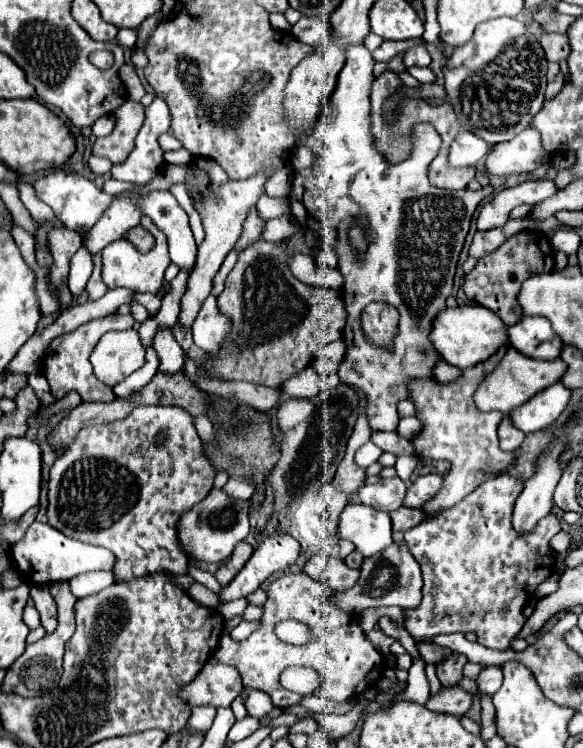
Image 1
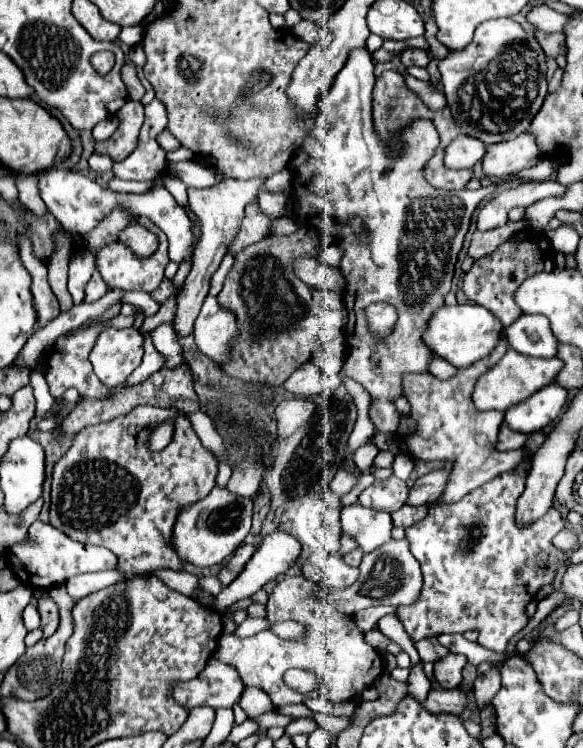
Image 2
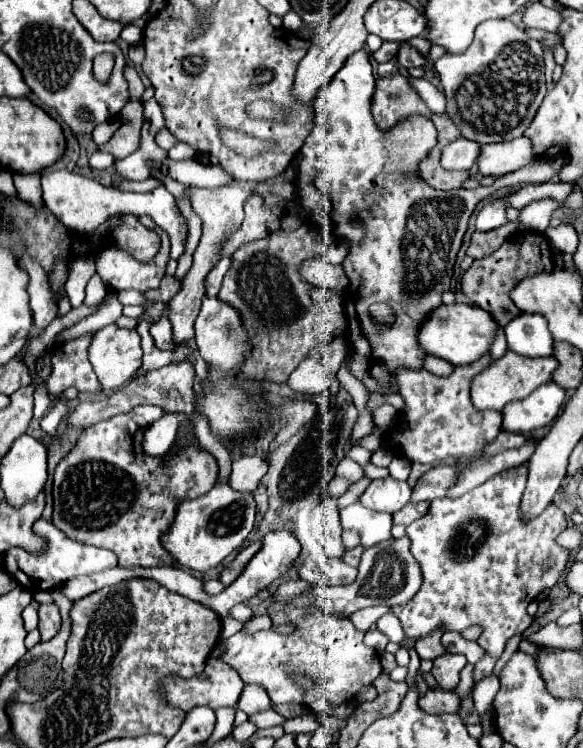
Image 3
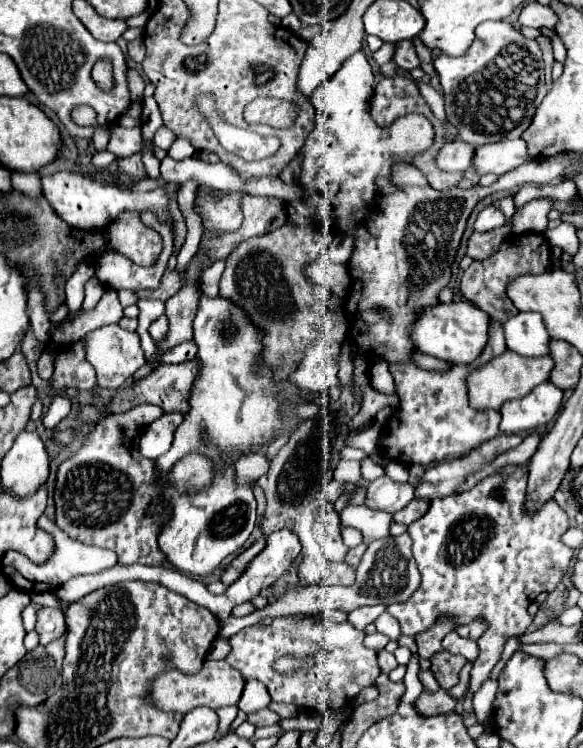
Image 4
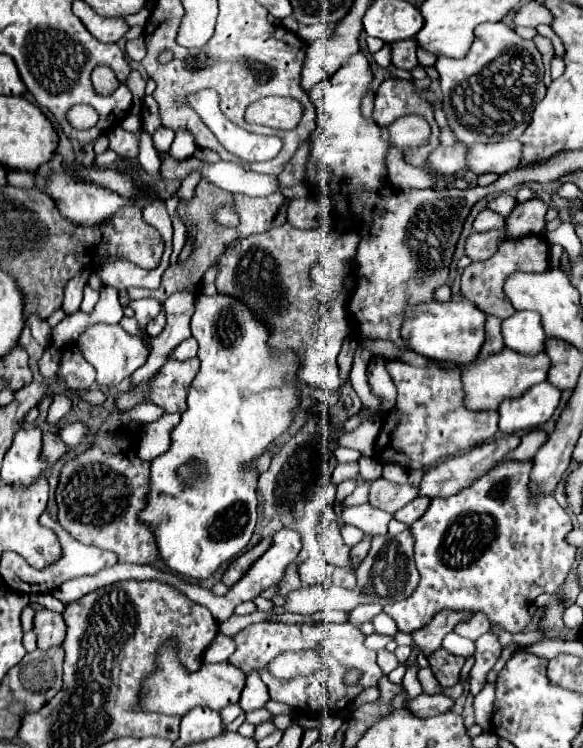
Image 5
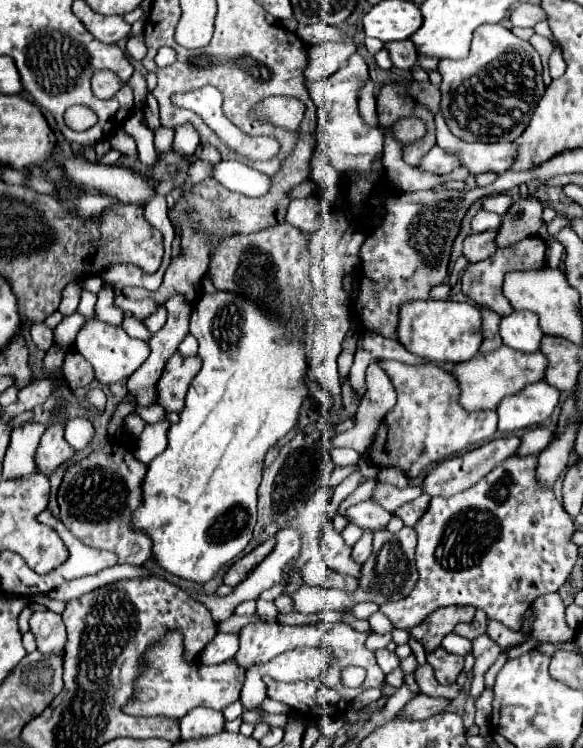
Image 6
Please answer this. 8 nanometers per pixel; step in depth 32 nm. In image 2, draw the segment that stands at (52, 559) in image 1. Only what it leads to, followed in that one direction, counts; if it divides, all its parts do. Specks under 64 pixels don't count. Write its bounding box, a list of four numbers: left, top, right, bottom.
[8,520,116,588]

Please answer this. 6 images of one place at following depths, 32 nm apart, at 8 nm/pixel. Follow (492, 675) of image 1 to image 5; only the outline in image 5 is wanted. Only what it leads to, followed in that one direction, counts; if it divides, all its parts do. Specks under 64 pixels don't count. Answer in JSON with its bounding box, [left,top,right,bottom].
[474,682,496,732]

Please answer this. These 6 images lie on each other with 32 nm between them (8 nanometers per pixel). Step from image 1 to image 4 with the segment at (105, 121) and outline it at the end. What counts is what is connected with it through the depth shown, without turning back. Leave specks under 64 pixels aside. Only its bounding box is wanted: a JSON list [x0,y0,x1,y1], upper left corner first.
[92,126,112,150]

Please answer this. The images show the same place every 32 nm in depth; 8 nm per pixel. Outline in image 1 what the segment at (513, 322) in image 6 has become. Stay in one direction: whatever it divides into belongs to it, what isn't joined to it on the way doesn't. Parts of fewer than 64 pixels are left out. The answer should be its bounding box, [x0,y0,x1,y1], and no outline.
[508,316,564,360]

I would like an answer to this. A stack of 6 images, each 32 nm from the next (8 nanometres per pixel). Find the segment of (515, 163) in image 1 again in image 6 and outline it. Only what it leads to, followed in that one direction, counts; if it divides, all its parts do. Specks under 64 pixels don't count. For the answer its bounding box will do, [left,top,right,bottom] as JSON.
[436,112,518,174]

